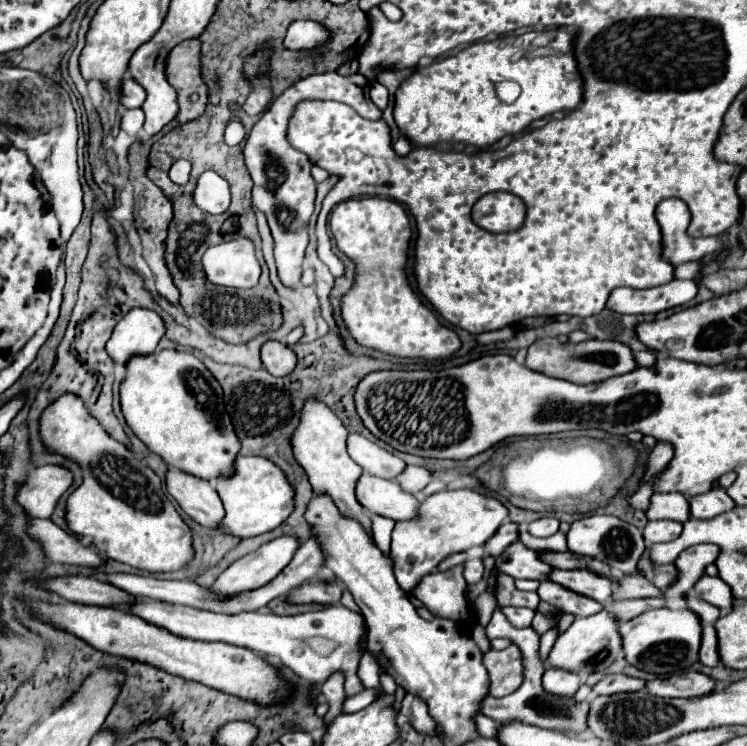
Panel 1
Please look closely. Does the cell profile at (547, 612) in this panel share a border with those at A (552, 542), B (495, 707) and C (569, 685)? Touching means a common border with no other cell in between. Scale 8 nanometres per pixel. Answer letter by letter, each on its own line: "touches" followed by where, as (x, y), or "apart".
A: apart
B: touches (535, 631)
C: apart

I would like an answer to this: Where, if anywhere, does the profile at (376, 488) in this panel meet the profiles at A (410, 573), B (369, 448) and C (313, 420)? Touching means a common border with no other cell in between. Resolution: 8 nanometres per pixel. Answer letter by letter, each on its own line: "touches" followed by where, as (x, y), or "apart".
A: touches (413, 517)
B: touches (378, 476)
C: touches (354, 490)

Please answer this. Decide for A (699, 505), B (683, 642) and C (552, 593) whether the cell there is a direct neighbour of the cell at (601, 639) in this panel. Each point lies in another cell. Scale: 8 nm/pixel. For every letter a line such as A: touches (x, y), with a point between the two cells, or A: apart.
A: apart
B: touches (620, 638)
C: touches (590, 614)

